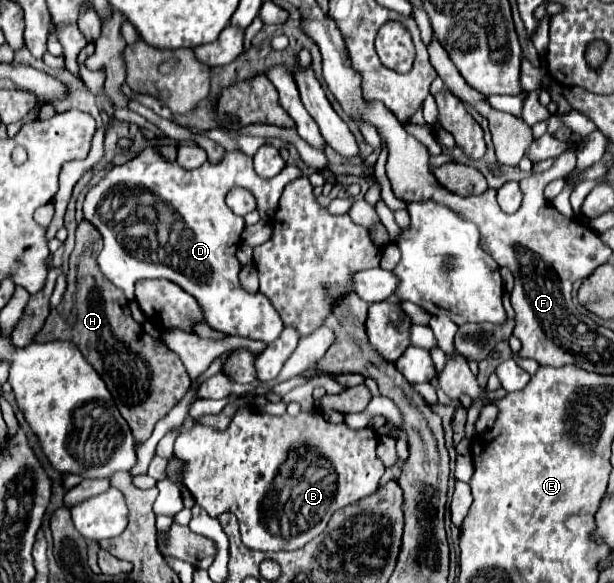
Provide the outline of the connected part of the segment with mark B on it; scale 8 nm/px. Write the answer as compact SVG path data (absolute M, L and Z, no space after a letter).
M250 408L240 410L232 424L228 426L228 430L216 430L212 426L204 426L204 424L194 424L190 430L184 430L178 434L176 442L174 442L174 456L182 462L180 468L180 480L182 484L192 492L194 500L198 506L202 506L212 518L224 514L224 512L232 512L236 514L238 522L240 522L240 532L242 532L242 542L252 548L252 550L262 550L262 552L280 552L280 550L298 550L302 546L306 546L312 538L316 538L320 532L324 532L328 520L332 518L332 514L348 504L354 504L370 494L374 494L378 490L378 482L384 474L384 464L378 460L376 456L376 432L372 428L362 428L362 430L350 430L346 424L330 424L326 422L322 416L310 416L306 412L300 412L296 418L292 418L290 414L284 416L270 416L270 414L258 414Z

